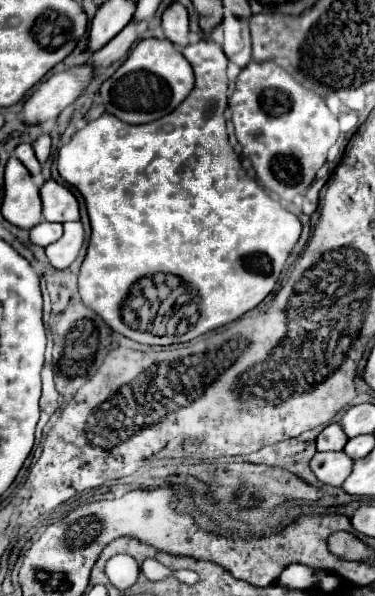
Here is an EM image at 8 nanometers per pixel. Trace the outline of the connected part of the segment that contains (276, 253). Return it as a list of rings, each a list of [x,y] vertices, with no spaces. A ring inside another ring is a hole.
[[[198,41],[198,43],[182,49],[182,55],[190,61],[190,65],[194,69],[196,83],[194,83],[194,89],[190,91],[190,95],[182,101],[182,105],[176,107],[176,111],[172,111],[168,117],[162,117],[160,121],[152,121],[146,125],[128,125],[128,123],[122,123],[120,119],[104,113],[96,121],[90,121],[84,129],[76,131],[74,137],[70,139],[70,143],[62,145],[62,149],[58,151],[58,171],[86,199],[86,207],[88,207],[88,215],[90,215],[90,223],[92,223],[92,237],[90,237],[88,253],[82,261],[80,275],[78,275],[80,297],[82,297],[84,305],[88,305],[88,309],[96,311],[108,323],[108,327],[112,327],[116,333],[122,333],[124,337],[128,337],[132,341],[144,343],[144,345],[188,343],[212,329],[218,329],[226,323],[236,321],[240,315],[254,309],[274,289],[274,285],[282,273],[282,267],[302,231],[302,223],[298,221],[298,217],[288,213],[276,199],[266,195],[266,191],[254,179],[250,179],[246,175],[246,171],[240,165],[238,153],[228,143],[224,109],[228,105],[226,91],[228,91],[230,81],[226,75],[228,59],[226,59],[224,51],[214,41]]]

